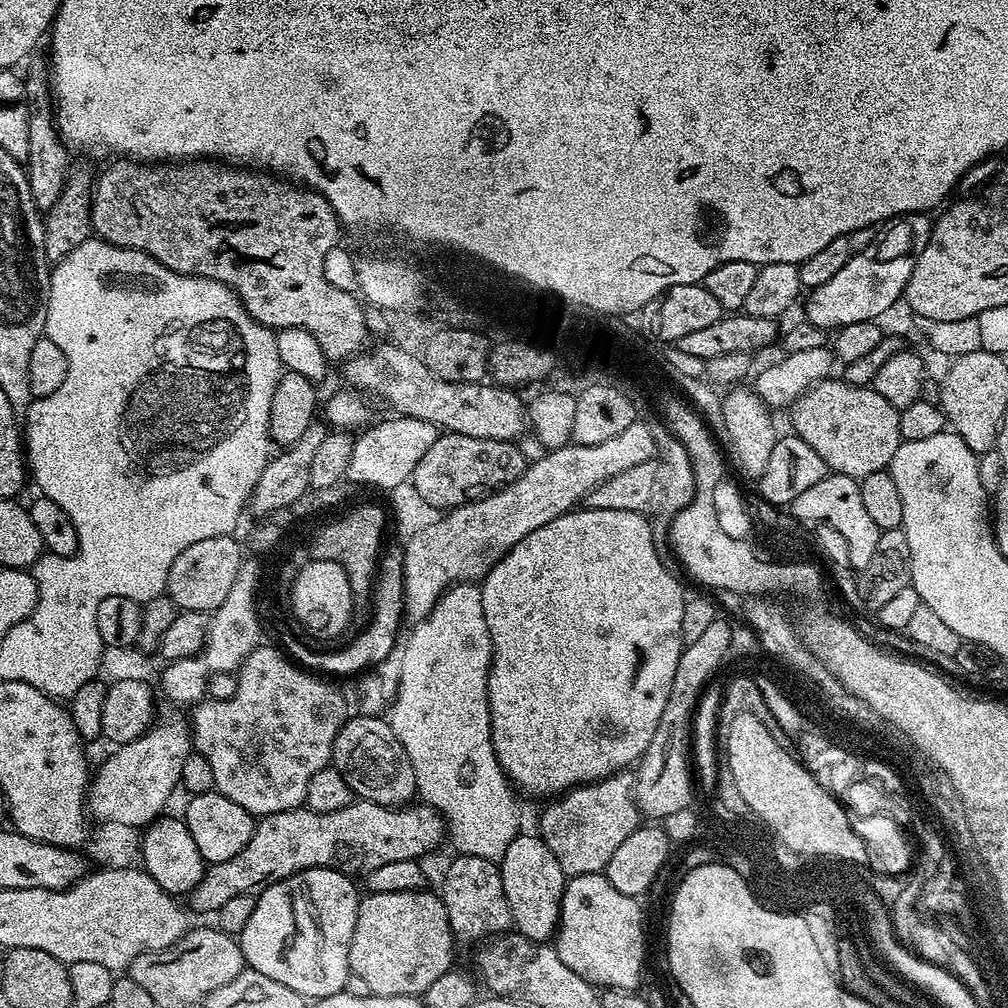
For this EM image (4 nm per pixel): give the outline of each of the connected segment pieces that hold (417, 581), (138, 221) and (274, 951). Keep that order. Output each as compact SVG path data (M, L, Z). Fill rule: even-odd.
M633 422L626 426L626 430L614 434L614 438L606 438L606 442L601 444L586 446L569 442L562 448L545 451L545 456L538 457L533 464L531 461L514 483L490 492L479 500L471 500L468 504L460 504L445 511L440 522L427 526L426 530L407 539L404 548L404 582L402 581L407 619L412 619L412 622L423 620L453 584L479 581L487 576L500 557L509 552L519 540L526 538L526 534L546 526L546 522L554 522L554 518L562 514L573 511L581 502L587 501L590 490L614 478L614 474L622 474L622 470L630 470L630 466L638 466L638 462L653 459L657 455L656 440L652 437L651 430L640 423Z
M120 158L109 164L112 165L101 176L98 176L98 179L95 181L92 193L92 232L99 239L119 248L133 248L139 252L150 254L158 262L162 262L170 270L182 273L183 276L201 276L202 278L210 278L211 280L222 282L227 288L232 289L236 293L236 297L240 300L240 305L262 326L273 330L281 328L310 330L310 334L314 334L314 338L318 338L318 346L322 346L322 354L330 362L336 362L336 360L337 362L343 362L349 356L356 355L357 352L367 345L364 343L370 339L370 333L367 323L364 321L365 305L355 295L352 297L352 292L349 289L340 288L337 283L330 280L328 273L324 271L324 263L326 262L324 234L310 234L310 228L290 228L290 226L276 228L276 226L268 226L268 224L254 222L254 220L228 220L228 218L222 218L222 214L220 214L220 200L204 200L202 186L194 182L194 176L190 176L192 170L196 170L196 167L191 162L141 162L131 158Z
M311 868L269 884L256 896L254 914L238 937L245 965L290 986L309 1001L344 991L350 975L350 942L362 899L352 880L351 875L333 868Z

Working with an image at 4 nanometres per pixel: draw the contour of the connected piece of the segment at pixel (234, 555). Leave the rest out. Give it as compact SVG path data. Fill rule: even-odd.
M229 534L218 538L202 538L202 542L194 542L194 546L186 546L174 558L174 566L170 566L166 595L176 604L177 609L185 612L203 612L211 614L234 586L234 577L238 575L242 559L242 544L235 535Z

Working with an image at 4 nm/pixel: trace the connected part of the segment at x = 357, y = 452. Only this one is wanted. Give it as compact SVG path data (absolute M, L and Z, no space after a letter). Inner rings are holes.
M393 415L392 420L380 420L376 425L365 427L359 433L352 457L346 460L347 479L360 484L373 484L376 488L389 490L399 483L411 481L412 472L422 462L422 454L434 446L438 428L416 417Z

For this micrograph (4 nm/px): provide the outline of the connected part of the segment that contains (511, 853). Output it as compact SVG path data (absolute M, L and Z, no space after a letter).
M521 834L510 842L510 846L506 846L506 854L498 862L498 867L515 931L531 940L547 941L560 923L560 903L566 883L558 858L554 858L539 835Z

